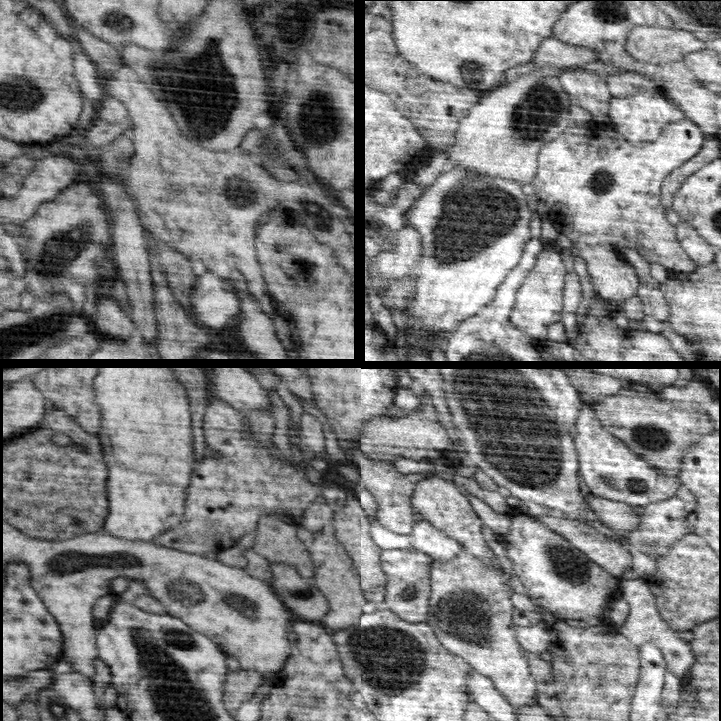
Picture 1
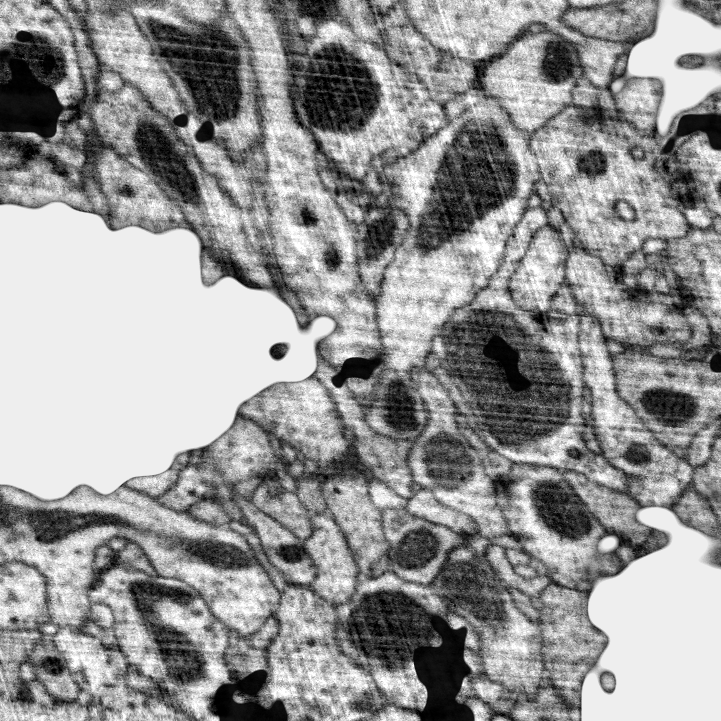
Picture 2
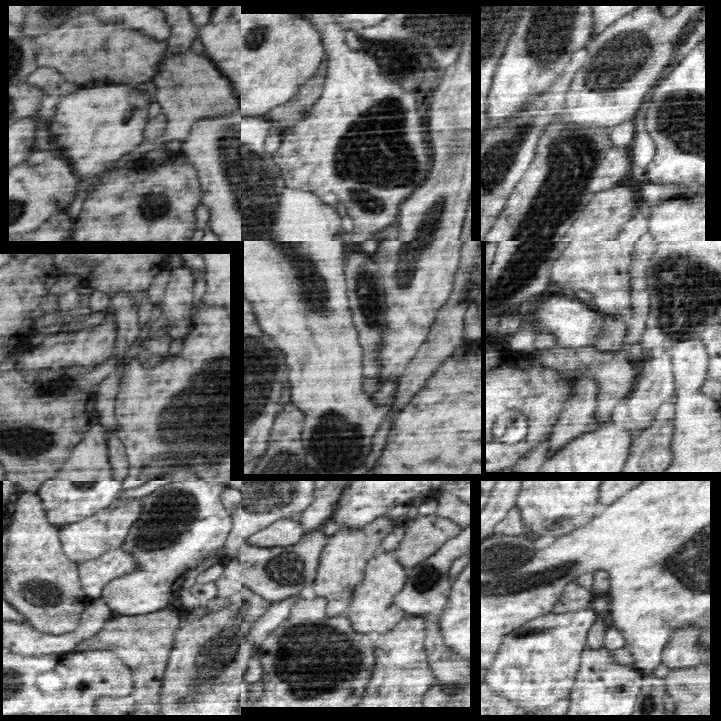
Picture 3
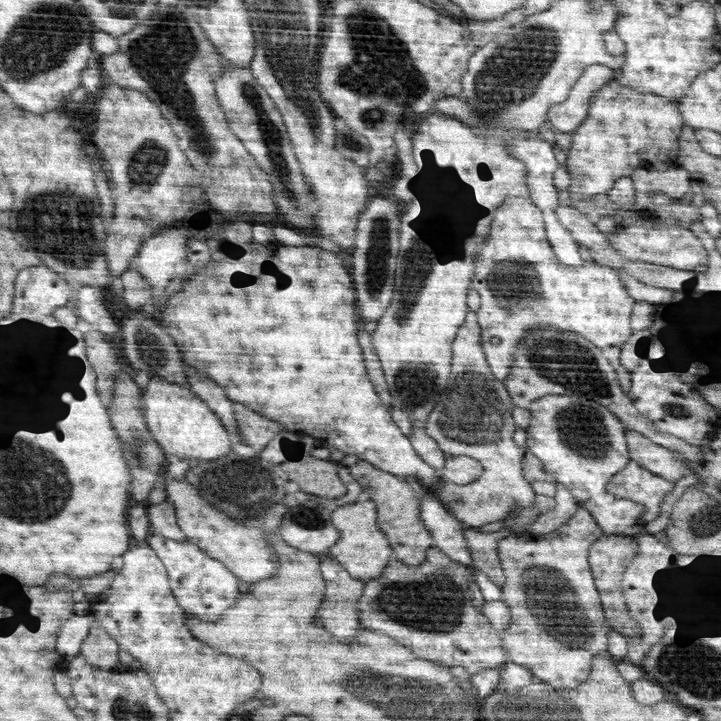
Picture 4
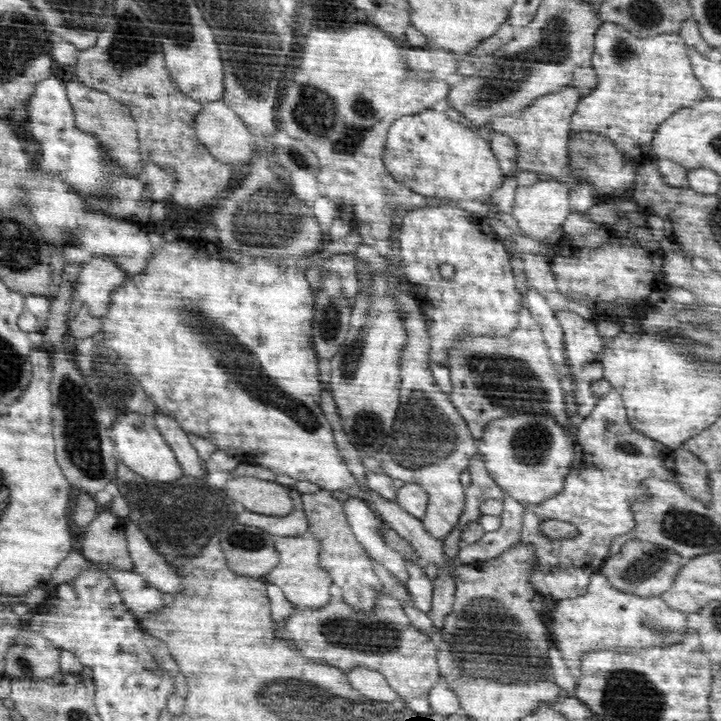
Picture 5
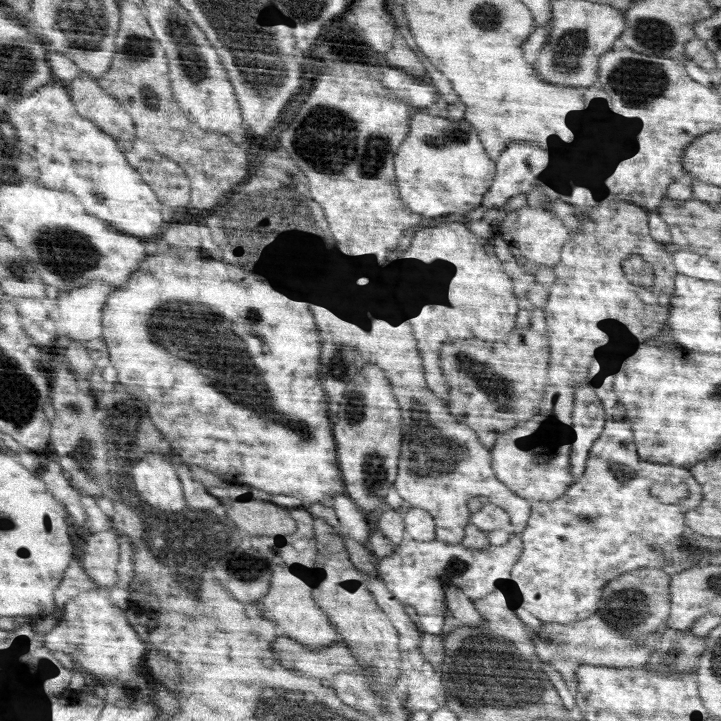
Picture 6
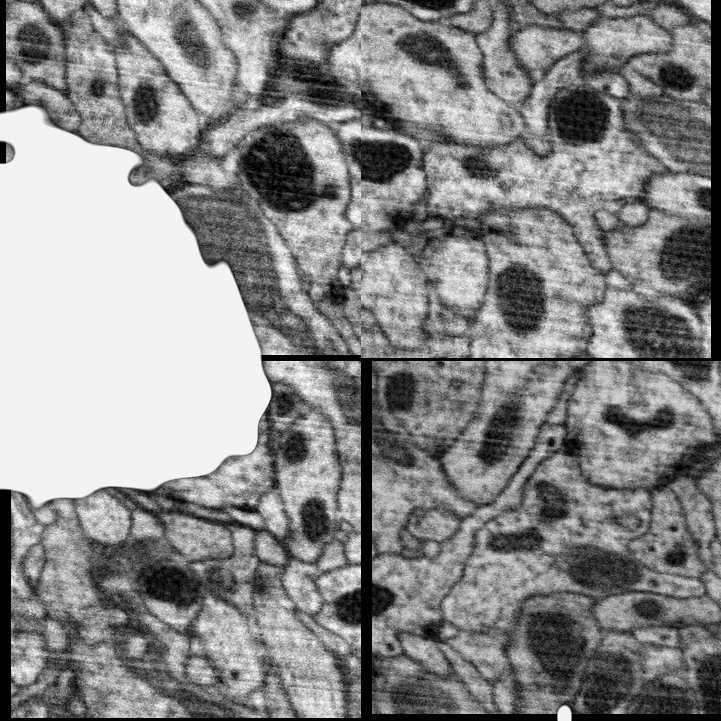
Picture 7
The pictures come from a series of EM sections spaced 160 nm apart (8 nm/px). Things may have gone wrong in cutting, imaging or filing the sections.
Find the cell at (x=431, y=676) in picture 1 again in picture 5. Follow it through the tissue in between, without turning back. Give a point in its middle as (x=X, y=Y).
(x=386, y=641)

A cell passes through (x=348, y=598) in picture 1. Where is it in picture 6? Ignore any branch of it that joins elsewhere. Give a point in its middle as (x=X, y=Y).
(x=291, y=603)

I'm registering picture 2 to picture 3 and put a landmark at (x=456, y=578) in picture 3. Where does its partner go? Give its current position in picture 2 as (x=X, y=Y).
(x=247, y=549)

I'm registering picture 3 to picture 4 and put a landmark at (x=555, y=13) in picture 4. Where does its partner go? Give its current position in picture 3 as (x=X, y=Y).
(x=208, y=101)

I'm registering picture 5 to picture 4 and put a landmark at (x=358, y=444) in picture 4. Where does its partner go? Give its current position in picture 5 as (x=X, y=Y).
(x=311, y=465)

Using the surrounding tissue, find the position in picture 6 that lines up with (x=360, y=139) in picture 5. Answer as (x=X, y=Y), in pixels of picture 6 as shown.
(x=370, y=160)

